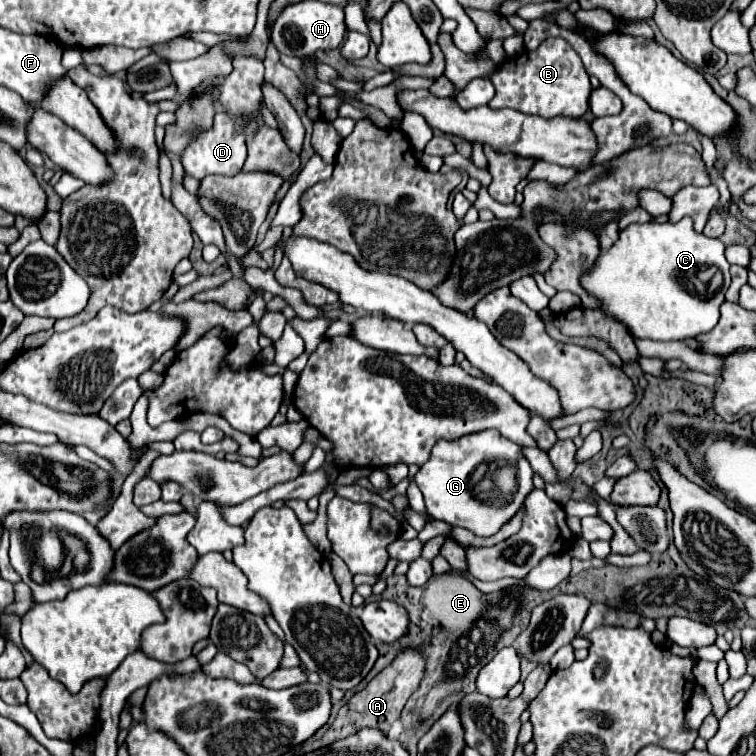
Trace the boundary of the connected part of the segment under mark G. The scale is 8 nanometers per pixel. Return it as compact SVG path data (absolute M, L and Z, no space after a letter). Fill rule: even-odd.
M490 430L474 436L462 436L452 442L440 440L432 448L428 462L416 474L416 484L424 494L426 512L434 520L466 528L476 536L492 536L524 506L526 496L534 490L532 474L534 472L522 456L520 446ZM502 466L514 466L516 484L512 488L500 488L494 484L494 474Z

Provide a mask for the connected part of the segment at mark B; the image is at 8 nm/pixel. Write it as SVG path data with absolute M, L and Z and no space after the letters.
M548 38L540 44L538 50L522 52L516 58L506 58L502 62L502 68L492 76L492 84L496 86L496 96L490 100L490 108L514 108L524 114L536 114L536 116L584 116L588 110L588 98L592 92L590 78L586 70L582 68L582 62L578 54L572 50L572 46L562 38Z

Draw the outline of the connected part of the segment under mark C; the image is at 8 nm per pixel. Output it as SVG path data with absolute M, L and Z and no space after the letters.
M690 218L676 224L630 224L606 252L600 252L594 268L582 276L582 286L602 302L602 312L626 324L638 338L684 340L710 332L720 320L720 304L730 286L730 264L724 256L724 244L718 238L696 234Z

